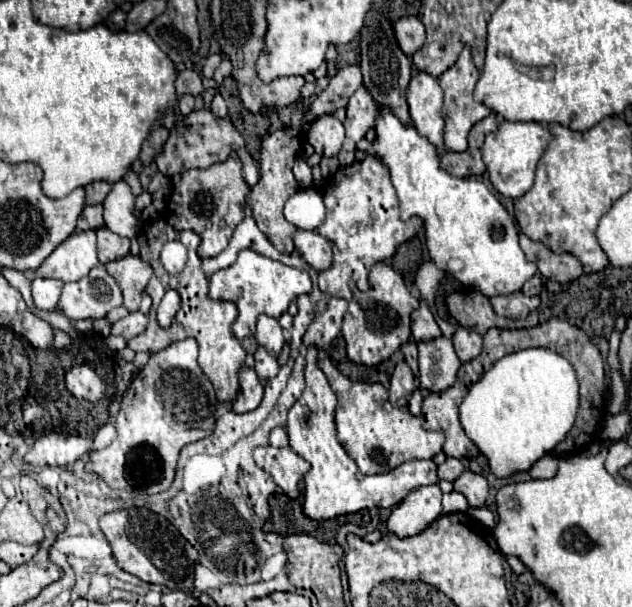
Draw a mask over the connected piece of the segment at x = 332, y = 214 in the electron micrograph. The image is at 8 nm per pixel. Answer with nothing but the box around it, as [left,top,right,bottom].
[316,156,422,300]

